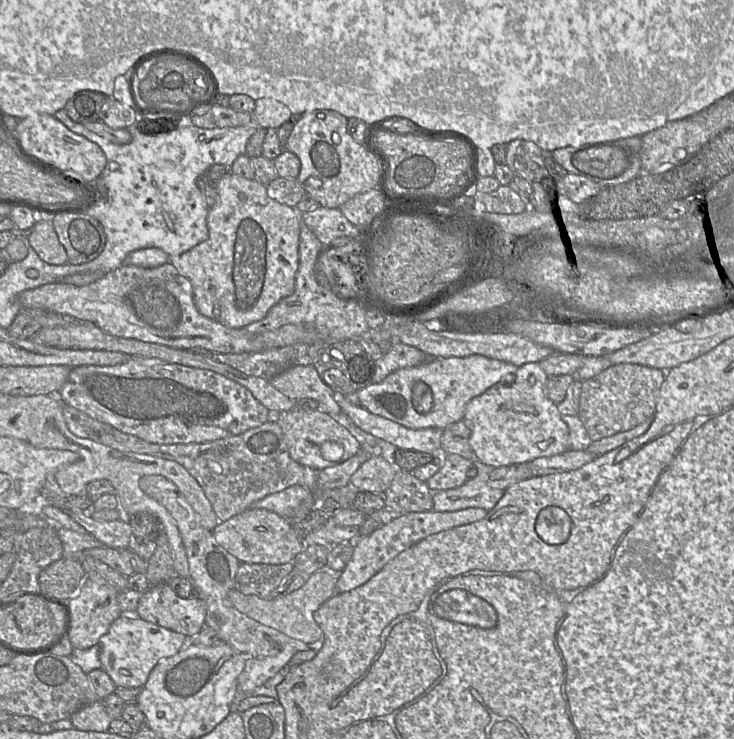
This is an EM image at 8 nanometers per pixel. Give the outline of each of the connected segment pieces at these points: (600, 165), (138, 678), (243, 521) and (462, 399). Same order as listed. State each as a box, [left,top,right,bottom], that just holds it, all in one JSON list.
[[552,136,642,185],[100,613,188,687],[212,508,306,564],[350,355,518,429]]

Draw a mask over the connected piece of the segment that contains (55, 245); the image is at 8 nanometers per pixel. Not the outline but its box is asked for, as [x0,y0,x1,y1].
[28,221,68,265]

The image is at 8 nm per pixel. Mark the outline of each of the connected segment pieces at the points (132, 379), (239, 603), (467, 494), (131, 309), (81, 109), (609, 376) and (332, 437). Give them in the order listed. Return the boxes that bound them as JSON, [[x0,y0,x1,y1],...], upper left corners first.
[[58,356,269,444],[228,568,339,644],[433,461,505,511],[18,260,322,354],[65,90,108,124],[578,364,666,440],[275,407,361,470]]

